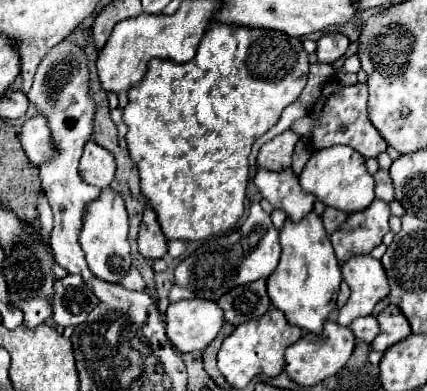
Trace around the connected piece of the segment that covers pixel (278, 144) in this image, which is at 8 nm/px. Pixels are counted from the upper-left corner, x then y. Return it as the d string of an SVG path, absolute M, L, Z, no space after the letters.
M292 130L282 132L280 136L276 136L274 140L270 140L268 144L264 144L258 152L258 166L264 170L284 170L290 166L292 162L292 152L296 142L300 140L300 136Z

